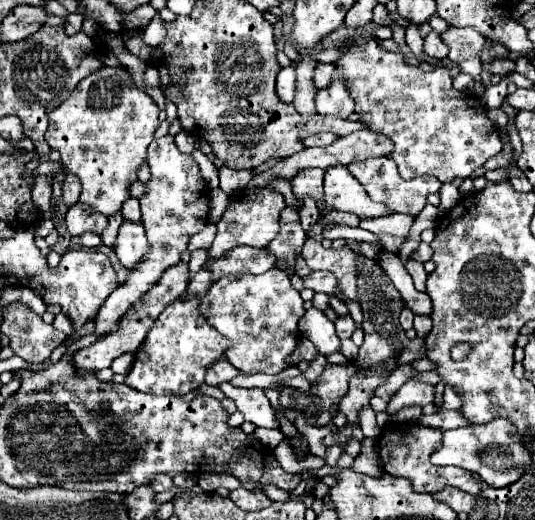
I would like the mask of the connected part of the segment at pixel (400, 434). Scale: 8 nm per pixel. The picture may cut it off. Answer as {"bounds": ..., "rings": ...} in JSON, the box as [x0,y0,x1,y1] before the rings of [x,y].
{"bounds":[376,422,480,496],"rings":[[[390,422],[388,426],[384,426],[382,436],[378,436],[378,440],[376,440],[376,448],[382,458],[384,472],[388,472],[392,476],[408,478],[416,492],[432,494],[446,486],[454,486],[472,496],[480,496],[480,484],[472,478],[470,472],[456,468],[456,466],[434,466],[430,462],[430,454],[436,450],[436,446],[440,446],[440,438],[442,438],[442,430],[424,428],[418,422],[402,422],[402,424]]]}

